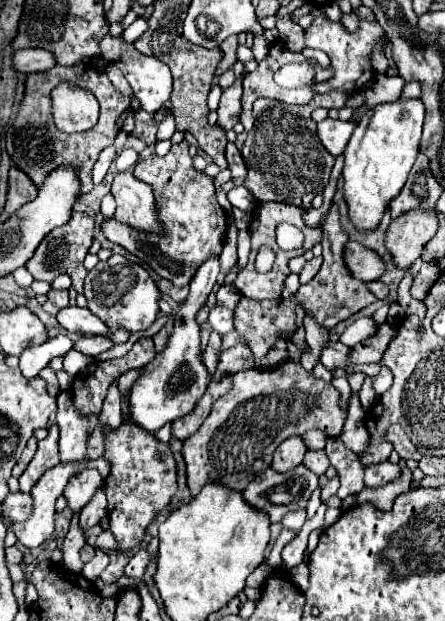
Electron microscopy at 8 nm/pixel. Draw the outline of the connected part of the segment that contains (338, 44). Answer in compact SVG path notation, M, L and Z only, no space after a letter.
M319 16L310 24L310 28L306 30L306 48L316 48L328 54L330 58L330 68L334 70L334 76L326 82L320 84L320 92L328 92L332 88L340 88L346 92L358 92L362 90L362 86L366 86L372 76L374 70L370 66L370 52L376 44L376 40L380 40L384 36L384 30L380 24L374 22L360 22L360 30L349 33L339 22L333 22L326 16Z

